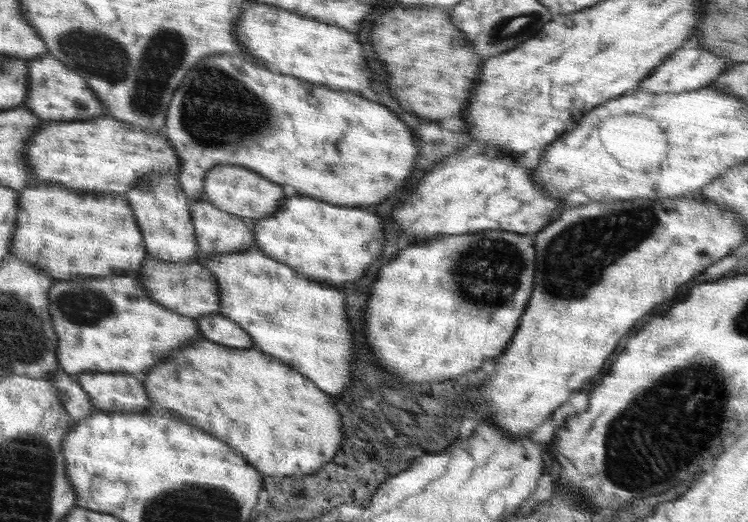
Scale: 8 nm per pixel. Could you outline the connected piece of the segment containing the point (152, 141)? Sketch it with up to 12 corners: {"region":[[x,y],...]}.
{"region":[[116,118],[48,122],[35,184],[126,193],[180,174],[164,131]]}

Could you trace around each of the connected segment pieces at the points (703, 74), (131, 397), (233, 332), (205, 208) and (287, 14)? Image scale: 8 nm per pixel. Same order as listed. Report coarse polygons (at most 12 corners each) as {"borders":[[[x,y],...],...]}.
{"borders":[[[702,45],[677,48],[632,93],[706,88],[732,65]],[[132,374],[75,378],[96,410],[136,413],[151,403]],[[221,314],[196,317],[205,340],[239,349],[252,337]],[[204,199],[189,206],[206,256],[255,248],[245,218]],[[250,1],[236,39],[270,72],[372,88],[360,38]]]}

